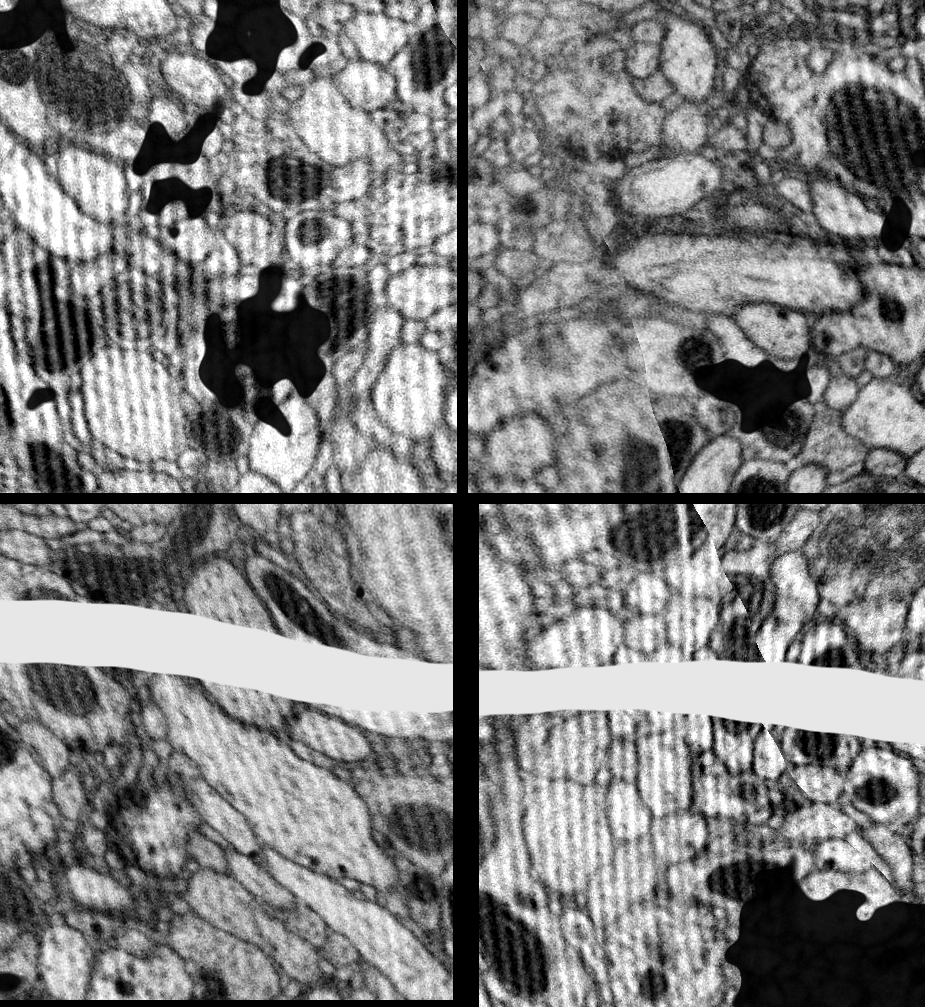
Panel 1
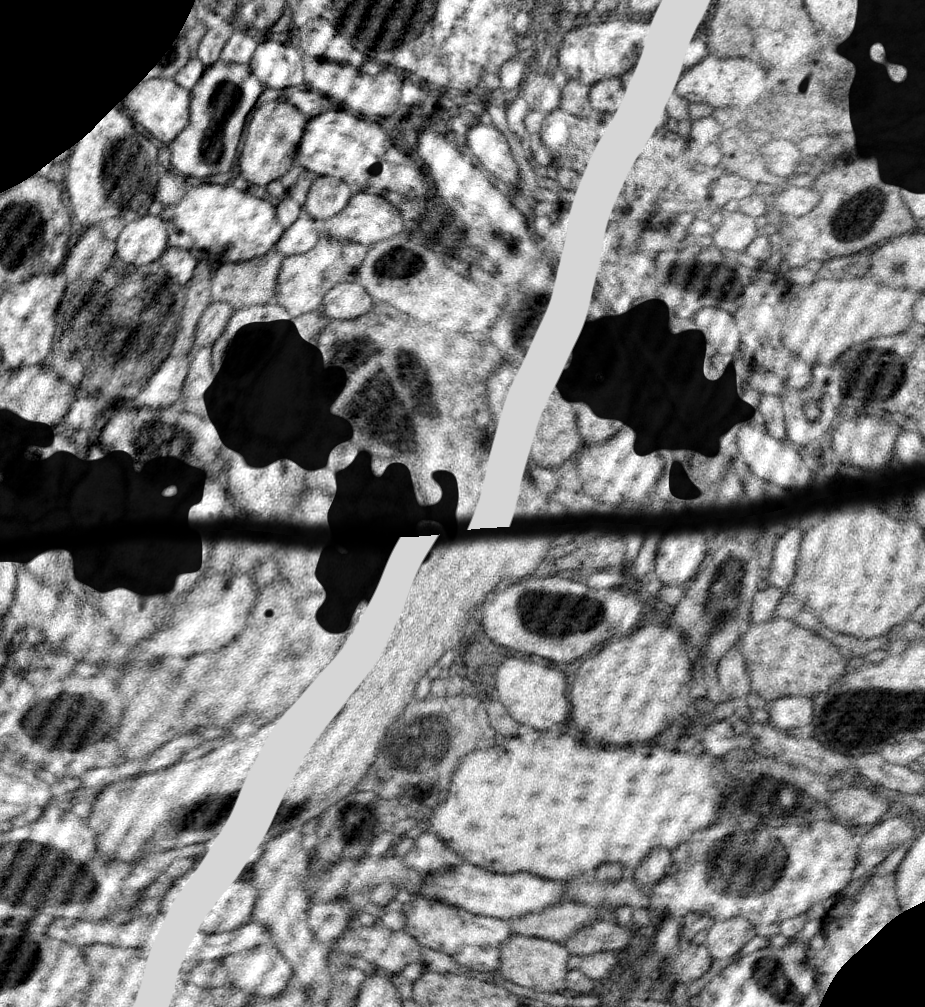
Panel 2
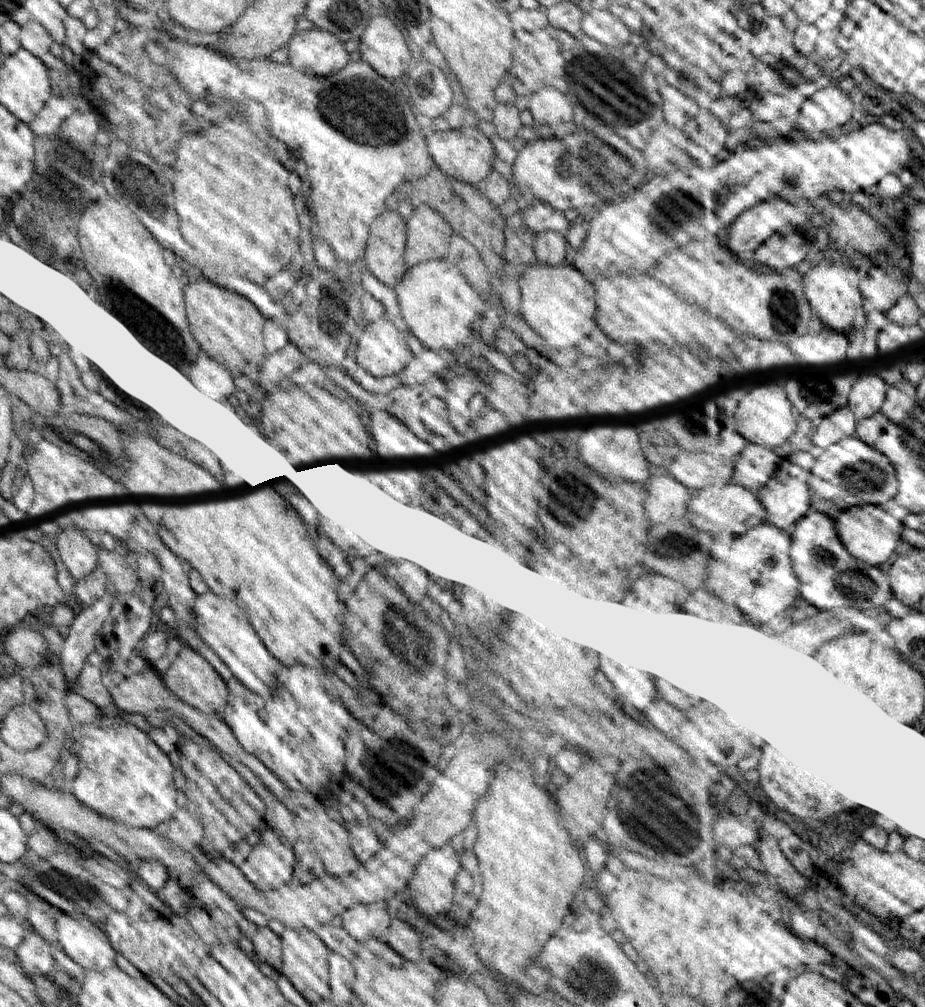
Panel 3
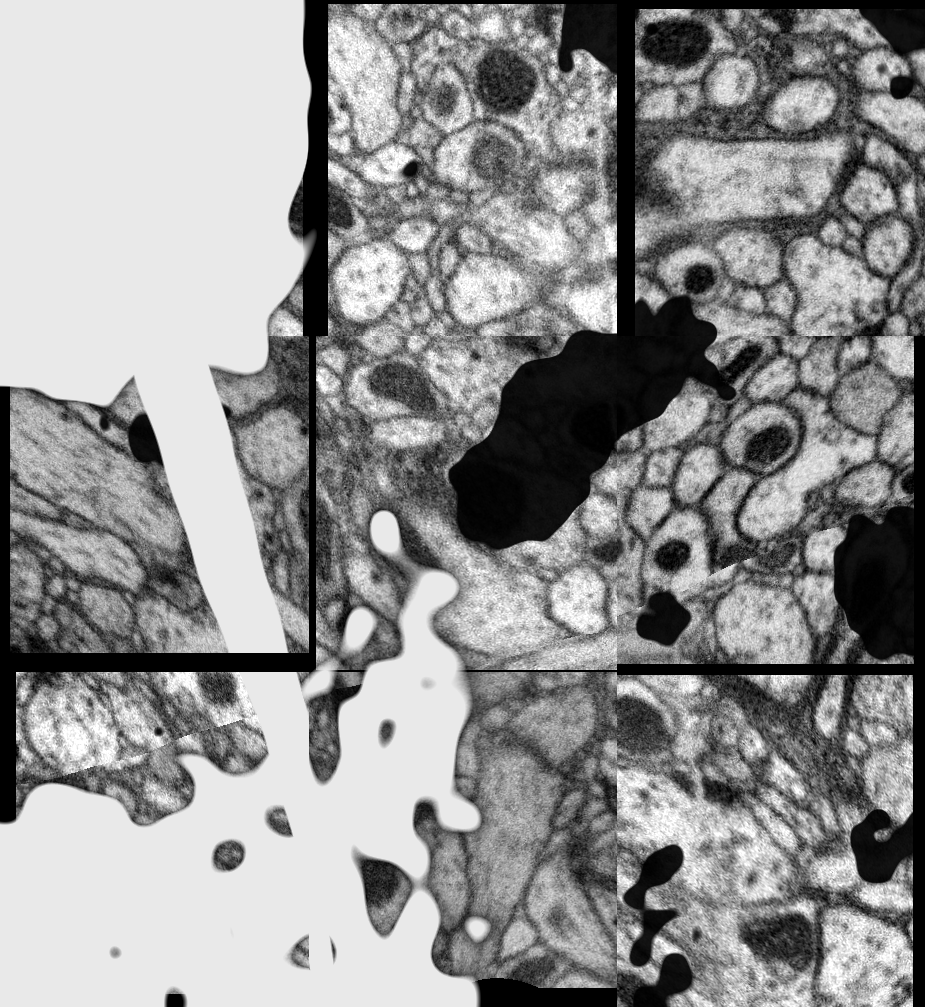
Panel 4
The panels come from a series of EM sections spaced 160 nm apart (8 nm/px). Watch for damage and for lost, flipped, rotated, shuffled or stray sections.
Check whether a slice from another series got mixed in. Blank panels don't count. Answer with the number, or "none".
none

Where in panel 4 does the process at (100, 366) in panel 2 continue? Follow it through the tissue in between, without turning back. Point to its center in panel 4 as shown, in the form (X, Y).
(867, 396)

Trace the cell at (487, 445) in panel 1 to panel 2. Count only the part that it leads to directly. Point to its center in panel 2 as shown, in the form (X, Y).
(551, 438)

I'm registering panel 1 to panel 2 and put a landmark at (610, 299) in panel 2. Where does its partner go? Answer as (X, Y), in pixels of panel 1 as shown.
(578, 281)

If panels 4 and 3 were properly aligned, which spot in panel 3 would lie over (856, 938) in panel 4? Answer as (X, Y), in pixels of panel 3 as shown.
(816, 993)

